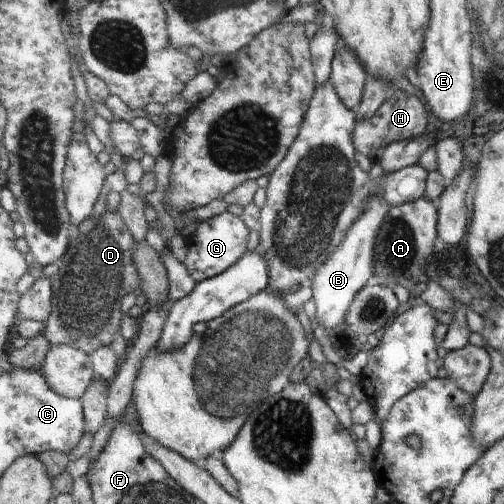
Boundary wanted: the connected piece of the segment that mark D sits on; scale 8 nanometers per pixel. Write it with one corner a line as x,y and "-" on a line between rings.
106,209
101,216
88,215
77,227
78,236
69,241
61,259
50,264
58,266
59,270
48,278
51,282
52,310
42,332
51,345
70,345
89,355
102,346
109,347
114,336
120,333
122,298
138,286
138,272
133,261
136,240
129,234
121,214
110,209

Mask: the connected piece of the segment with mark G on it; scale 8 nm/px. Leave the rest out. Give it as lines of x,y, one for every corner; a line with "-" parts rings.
225,211
205,221
197,221
196,231
187,236
188,254
182,263
197,282
212,278
230,268
246,251
249,228
240,217

